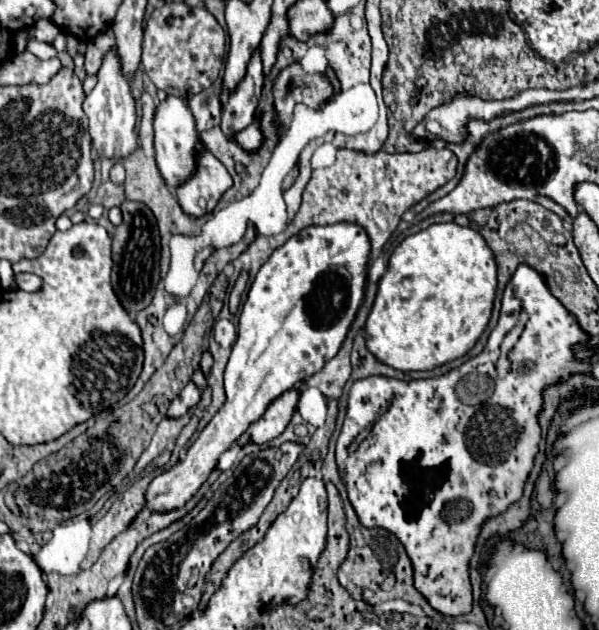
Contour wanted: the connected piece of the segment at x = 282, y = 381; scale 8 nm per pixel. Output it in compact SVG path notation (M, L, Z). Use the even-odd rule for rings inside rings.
M335 223L307 227L273 251L269 261L259 269L239 315L237 341L225 369L227 401L199 433L185 457L151 481L145 491L145 509L149 513L167 513L183 507L207 481L221 453L241 439L273 399L303 383L337 355L363 303L370 250L363 227ZM337 265L343 265L351 273L343 295L333 295Z

